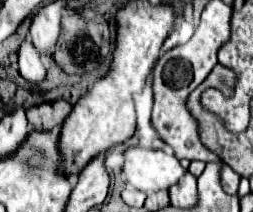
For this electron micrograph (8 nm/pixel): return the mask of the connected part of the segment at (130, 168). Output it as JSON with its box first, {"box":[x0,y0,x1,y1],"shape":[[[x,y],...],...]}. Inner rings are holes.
{"box":[123,148,187,194],"shape":[[[127,148],[123,172],[127,176],[127,184],[151,194],[157,190],[169,190],[169,186],[179,182],[187,170],[171,152]]]}

